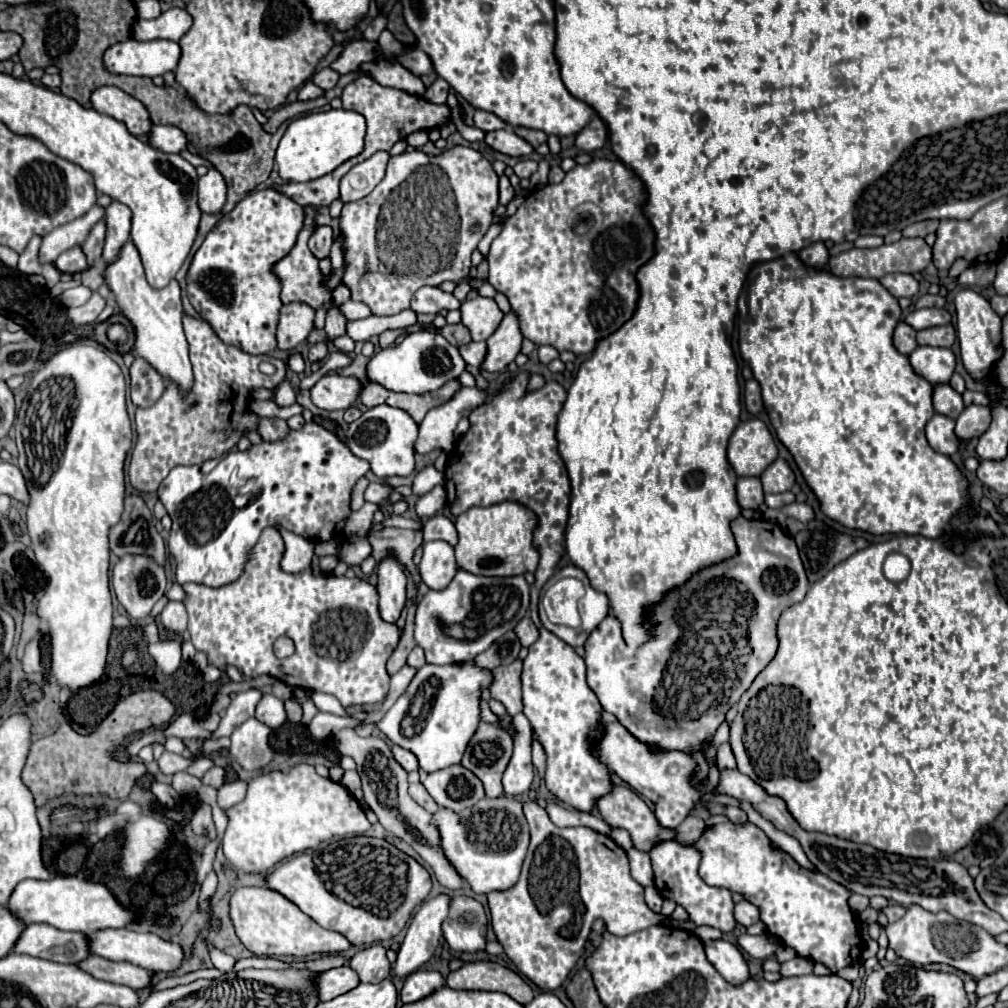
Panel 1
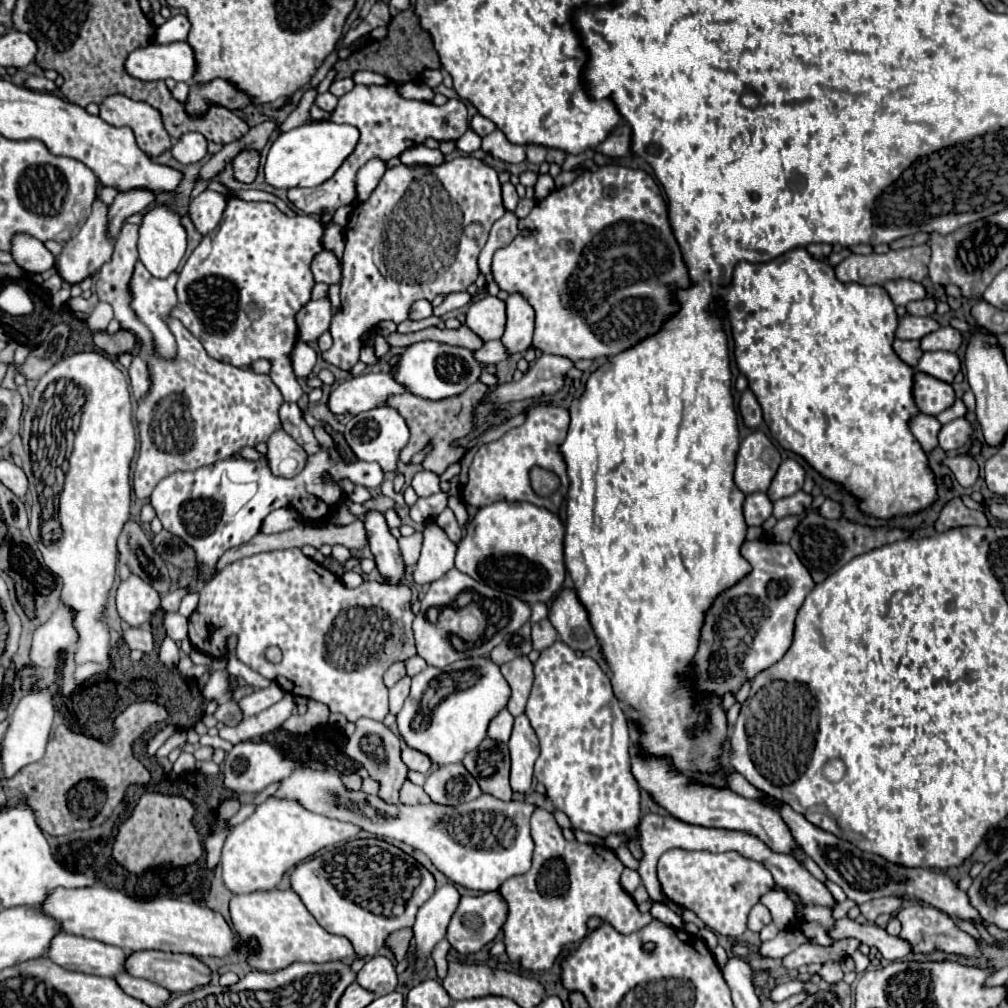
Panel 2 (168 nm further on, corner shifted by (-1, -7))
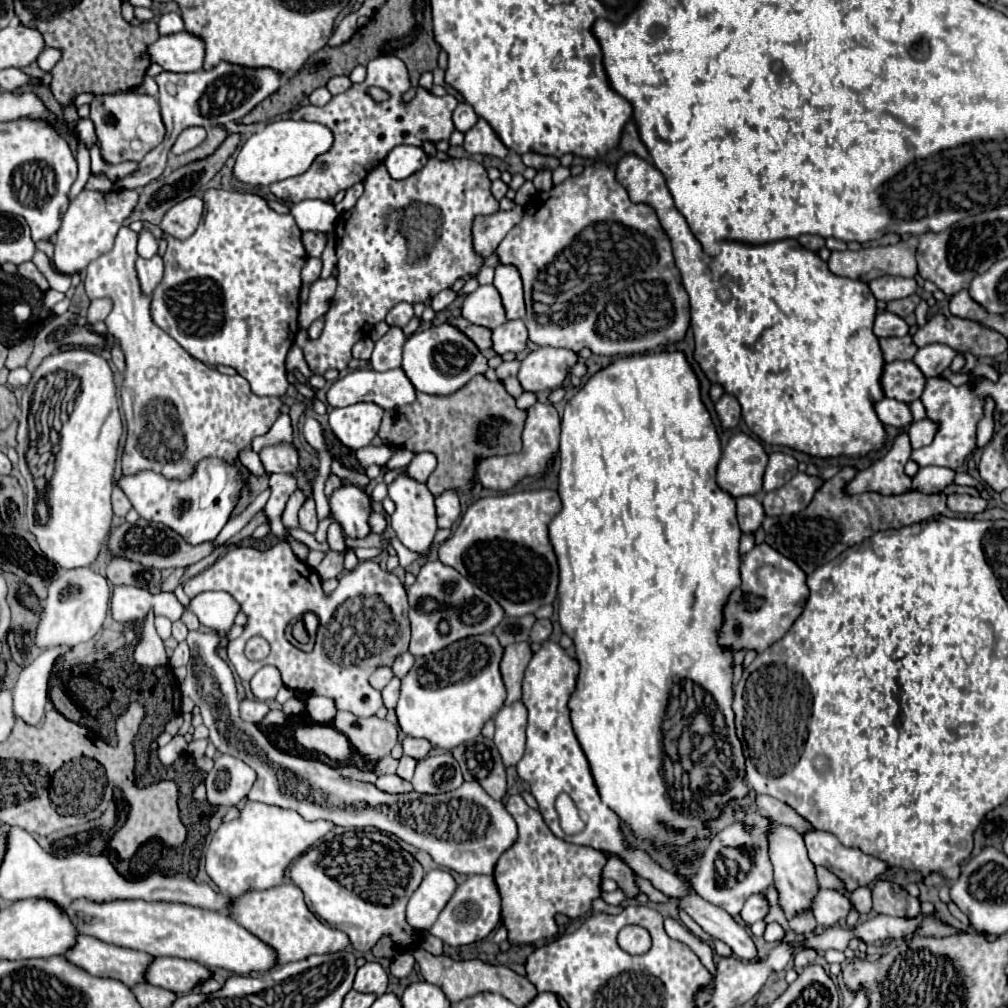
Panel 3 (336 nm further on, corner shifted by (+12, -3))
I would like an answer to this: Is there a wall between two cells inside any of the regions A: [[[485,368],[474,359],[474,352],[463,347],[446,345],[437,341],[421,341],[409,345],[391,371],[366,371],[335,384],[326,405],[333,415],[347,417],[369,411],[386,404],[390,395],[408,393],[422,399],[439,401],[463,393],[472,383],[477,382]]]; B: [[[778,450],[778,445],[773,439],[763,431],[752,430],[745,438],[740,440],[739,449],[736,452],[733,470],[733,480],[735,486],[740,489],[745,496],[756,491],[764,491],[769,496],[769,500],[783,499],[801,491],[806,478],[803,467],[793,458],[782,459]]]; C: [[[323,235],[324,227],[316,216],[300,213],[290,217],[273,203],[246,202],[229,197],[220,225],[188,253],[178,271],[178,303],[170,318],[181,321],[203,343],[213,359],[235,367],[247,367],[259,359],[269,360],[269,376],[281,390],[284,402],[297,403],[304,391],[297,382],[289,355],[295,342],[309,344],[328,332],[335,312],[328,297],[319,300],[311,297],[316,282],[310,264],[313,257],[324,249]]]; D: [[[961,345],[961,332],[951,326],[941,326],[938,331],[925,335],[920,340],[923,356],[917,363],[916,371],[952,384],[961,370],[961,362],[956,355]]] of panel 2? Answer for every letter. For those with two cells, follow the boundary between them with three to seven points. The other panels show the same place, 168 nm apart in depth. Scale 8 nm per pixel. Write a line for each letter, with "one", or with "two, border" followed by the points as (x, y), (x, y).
A: two, border (391, 371), (391, 376), (406, 389)
B: two, border (783, 459), (772, 476), (766, 492)
C: two, border (311, 300), (294, 315), (297, 329), (296, 338), (298, 340)
D: two, border (923, 352), (947, 350), (955, 353)

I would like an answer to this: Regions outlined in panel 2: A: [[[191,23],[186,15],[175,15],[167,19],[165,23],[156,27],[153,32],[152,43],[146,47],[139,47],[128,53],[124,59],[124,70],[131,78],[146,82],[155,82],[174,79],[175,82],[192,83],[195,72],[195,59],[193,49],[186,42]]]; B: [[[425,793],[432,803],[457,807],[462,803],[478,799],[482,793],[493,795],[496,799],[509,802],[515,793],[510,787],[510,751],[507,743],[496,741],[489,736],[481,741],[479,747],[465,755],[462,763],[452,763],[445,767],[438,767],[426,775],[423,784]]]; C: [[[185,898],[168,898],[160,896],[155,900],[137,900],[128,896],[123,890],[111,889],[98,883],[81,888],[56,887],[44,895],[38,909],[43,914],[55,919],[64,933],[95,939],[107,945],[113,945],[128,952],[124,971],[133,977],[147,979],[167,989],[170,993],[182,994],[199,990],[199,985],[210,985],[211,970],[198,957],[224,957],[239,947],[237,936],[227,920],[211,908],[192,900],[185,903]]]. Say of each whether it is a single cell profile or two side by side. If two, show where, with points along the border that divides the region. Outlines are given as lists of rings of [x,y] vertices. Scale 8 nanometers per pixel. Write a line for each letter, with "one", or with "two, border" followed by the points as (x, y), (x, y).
A: two, border (185, 41), (180, 40), (166, 44), (152, 43)
B: two, border (462, 763), (473, 778), (483, 792)
C: two, border (128, 952), (131, 950), (157, 949), (192, 954), (197, 958)

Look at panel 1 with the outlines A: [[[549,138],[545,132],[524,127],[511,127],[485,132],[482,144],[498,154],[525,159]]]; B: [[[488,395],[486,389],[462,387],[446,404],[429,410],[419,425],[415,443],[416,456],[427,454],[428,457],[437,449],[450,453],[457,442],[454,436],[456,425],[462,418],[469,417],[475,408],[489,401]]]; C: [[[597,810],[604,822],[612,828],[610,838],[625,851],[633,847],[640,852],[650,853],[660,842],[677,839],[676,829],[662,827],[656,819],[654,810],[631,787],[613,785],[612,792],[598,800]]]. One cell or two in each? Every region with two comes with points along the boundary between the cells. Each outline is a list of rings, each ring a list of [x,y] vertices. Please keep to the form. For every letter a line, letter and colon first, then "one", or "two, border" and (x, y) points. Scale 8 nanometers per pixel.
A: two, border (513, 127), (523, 139), (535, 150)
B: one
C: two, border (612, 829), (621, 828), (630, 839), (632, 846)

